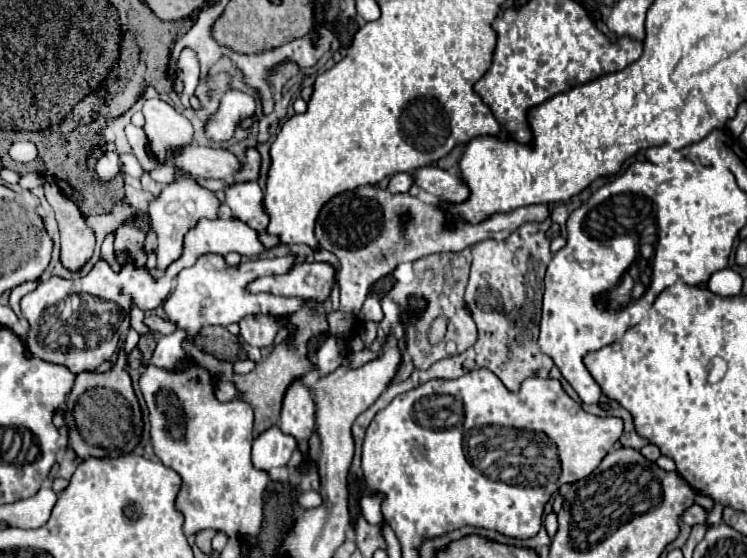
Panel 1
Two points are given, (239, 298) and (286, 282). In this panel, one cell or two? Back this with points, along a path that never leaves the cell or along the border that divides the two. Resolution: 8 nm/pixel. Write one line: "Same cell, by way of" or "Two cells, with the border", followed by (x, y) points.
Two cells, with the border (295, 261), (294, 265), (286, 273), (268, 274), (249, 281), (246, 284), (246, 290), (250, 294), (270, 293), (279, 297), (301, 298), (307, 304)

